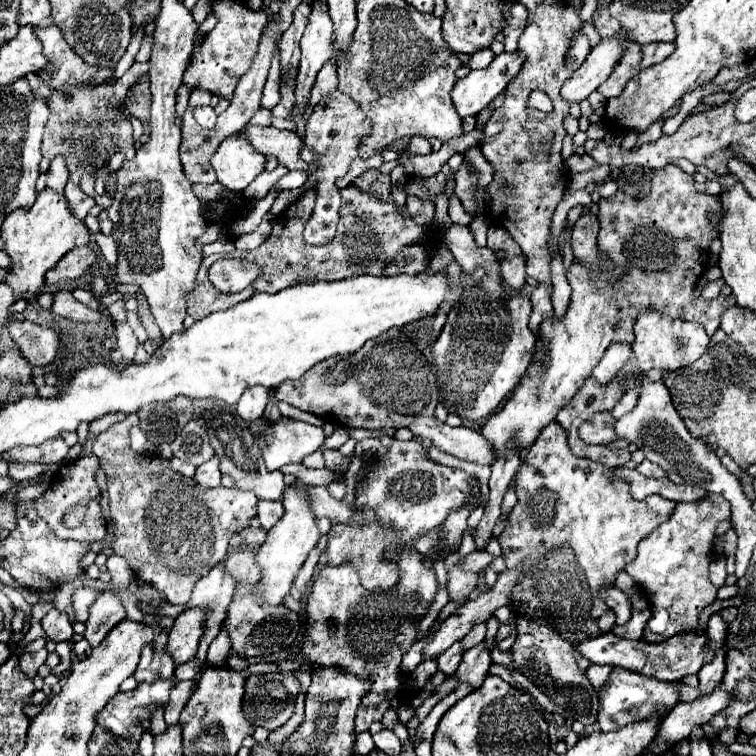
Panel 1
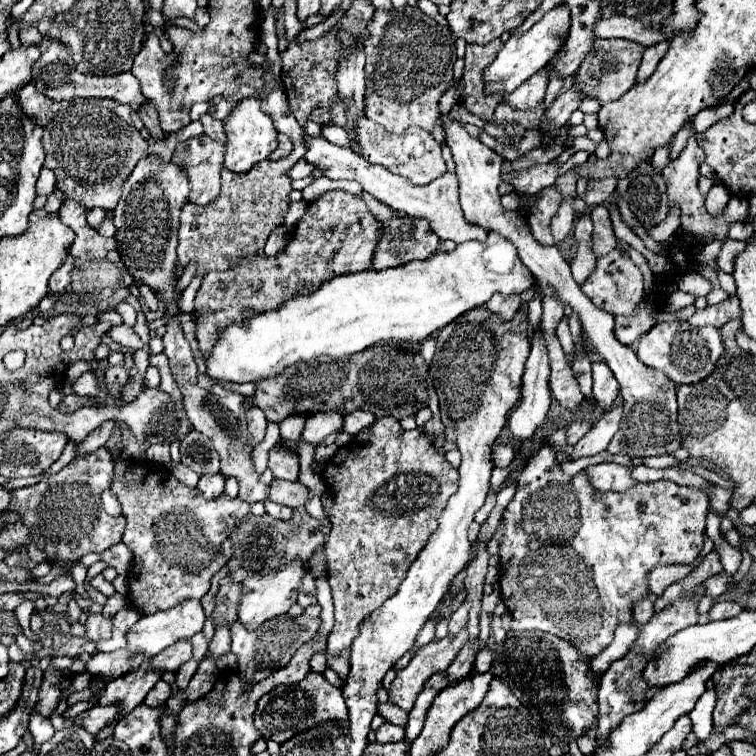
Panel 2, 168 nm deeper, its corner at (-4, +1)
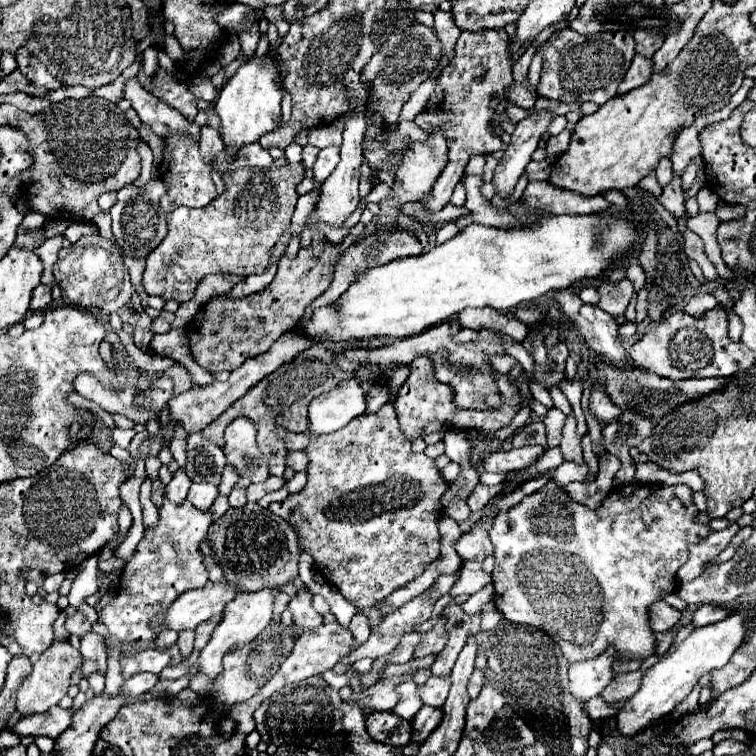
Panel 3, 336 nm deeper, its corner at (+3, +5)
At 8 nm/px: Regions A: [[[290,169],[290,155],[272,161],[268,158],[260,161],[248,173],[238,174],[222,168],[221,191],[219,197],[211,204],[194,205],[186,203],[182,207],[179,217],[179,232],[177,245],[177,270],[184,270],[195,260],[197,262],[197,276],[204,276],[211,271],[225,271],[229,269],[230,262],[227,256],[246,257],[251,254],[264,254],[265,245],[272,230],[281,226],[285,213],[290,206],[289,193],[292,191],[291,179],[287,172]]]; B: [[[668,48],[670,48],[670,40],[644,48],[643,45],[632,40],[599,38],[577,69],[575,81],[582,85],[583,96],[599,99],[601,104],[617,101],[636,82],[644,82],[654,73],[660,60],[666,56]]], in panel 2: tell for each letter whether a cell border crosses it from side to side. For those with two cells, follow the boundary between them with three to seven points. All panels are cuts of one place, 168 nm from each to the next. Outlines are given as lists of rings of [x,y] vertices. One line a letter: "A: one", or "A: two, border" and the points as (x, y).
A: one
B: two, border (645, 48), (639, 62), (636, 81)

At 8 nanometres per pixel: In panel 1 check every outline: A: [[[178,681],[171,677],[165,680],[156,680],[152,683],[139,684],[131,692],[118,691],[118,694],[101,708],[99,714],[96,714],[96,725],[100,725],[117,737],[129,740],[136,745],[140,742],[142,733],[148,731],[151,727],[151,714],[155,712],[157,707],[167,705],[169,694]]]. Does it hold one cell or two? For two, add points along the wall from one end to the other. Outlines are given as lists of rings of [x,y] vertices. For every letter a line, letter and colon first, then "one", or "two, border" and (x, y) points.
A: one

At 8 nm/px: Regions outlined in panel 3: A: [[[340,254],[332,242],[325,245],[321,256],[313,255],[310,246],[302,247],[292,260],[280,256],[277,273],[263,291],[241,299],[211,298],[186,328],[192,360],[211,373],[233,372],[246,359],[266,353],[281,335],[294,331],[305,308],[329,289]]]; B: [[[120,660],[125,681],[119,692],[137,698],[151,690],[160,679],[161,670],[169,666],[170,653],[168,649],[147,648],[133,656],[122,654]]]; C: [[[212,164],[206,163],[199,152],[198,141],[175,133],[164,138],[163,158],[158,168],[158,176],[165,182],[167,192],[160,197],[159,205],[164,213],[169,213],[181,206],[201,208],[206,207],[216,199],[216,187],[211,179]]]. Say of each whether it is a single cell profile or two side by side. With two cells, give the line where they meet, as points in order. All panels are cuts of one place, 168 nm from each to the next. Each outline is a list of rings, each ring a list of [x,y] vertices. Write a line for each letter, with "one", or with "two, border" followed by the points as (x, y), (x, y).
A: one
B: two, border (157, 676), (154, 673), (142, 671), (125, 680)
C: one

